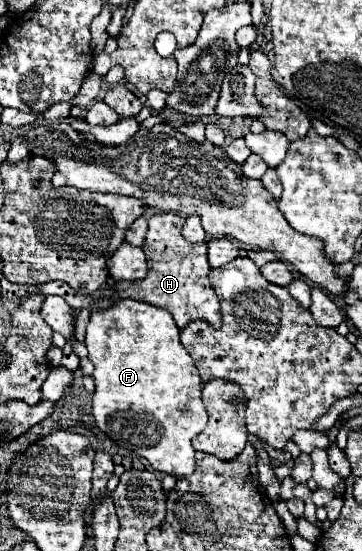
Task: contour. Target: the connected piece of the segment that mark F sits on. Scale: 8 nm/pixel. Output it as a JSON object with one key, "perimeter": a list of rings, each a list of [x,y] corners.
{"perimeter":[[[121,299],[111,309],[91,315],[87,325],[87,351],[95,365],[95,393],[93,393],[93,417],[97,427],[107,433],[117,445],[147,459],[155,471],[183,477],[195,469],[195,449],[191,439],[199,435],[207,425],[207,411],[201,403],[203,383],[193,365],[191,355],[179,341],[179,329],[161,307],[139,303],[133,299]]]}

